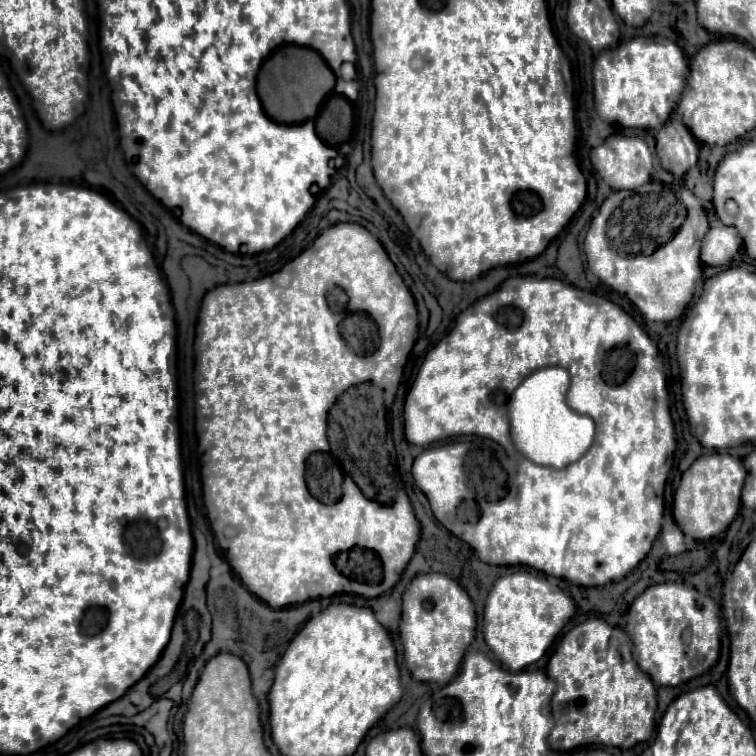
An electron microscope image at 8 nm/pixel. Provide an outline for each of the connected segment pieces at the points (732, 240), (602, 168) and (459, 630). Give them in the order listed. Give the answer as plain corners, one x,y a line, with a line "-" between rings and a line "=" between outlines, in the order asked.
714,223
706,237
702,239
700,259
704,265
728,265
732,257
740,251
742,239
734,227
726,227
722,223
=
610,135
600,147
592,149
592,165
612,189
636,189
650,181
652,175
652,153
644,139
628,135
=
426,573
416,575
410,585
406,587
402,595
402,619
400,619
400,641
404,647
404,661
418,681
434,681
440,685
446,685
458,671
460,661
464,657
466,647
474,639
476,619
474,619
474,607
468,597
468,593
450,577
442,573

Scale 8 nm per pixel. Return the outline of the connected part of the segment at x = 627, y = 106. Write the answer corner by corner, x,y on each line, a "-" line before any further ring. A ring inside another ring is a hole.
634,37
607,49
596,59
593,67
593,93
595,110
600,119
608,123
620,123
622,127
660,129
678,105
680,93
688,77
688,59
683,50
666,37

